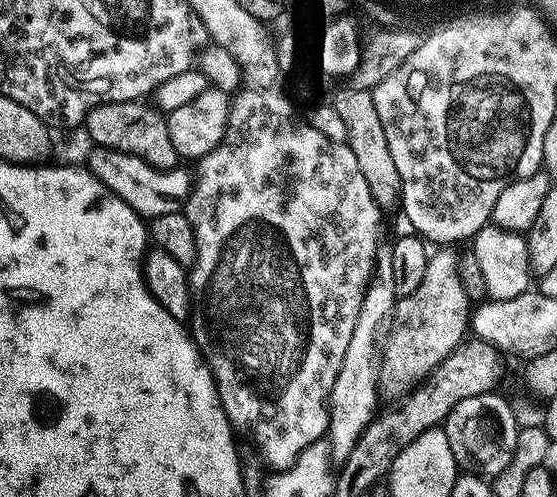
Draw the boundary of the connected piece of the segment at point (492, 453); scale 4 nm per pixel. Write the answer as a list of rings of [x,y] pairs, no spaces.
[[[491,391],[463,398],[443,422],[447,442],[451,442],[451,454],[455,454],[455,462],[462,473],[492,478],[511,466],[511,458],[517,449],[519,423],[512,406],[497,395],[496,391]]]

